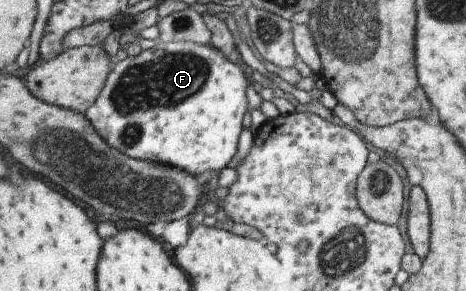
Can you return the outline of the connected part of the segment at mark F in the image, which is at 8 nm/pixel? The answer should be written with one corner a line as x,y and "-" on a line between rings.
192,41
157,42
153,48
142,51
135,57
125,57
123,61
117,63
108,75
107,84
104,85
99,100
85,114
99,132
99,135
111,147
120,150
122,154
128,154
128,156
132,156
132,158
139,161
150,161
168,167
176,167
197,177
198,174
204,174
208,170
221,171
236,156
238,144
240,144
240,134
242,134
242,122
244,122
246,112
250,111
248,108
248,96
246,96
246,90
248,90
248,84
250,84
248,78
249,76
244,73
240,66
230,62
220,50
216,50
212,46
199,45

